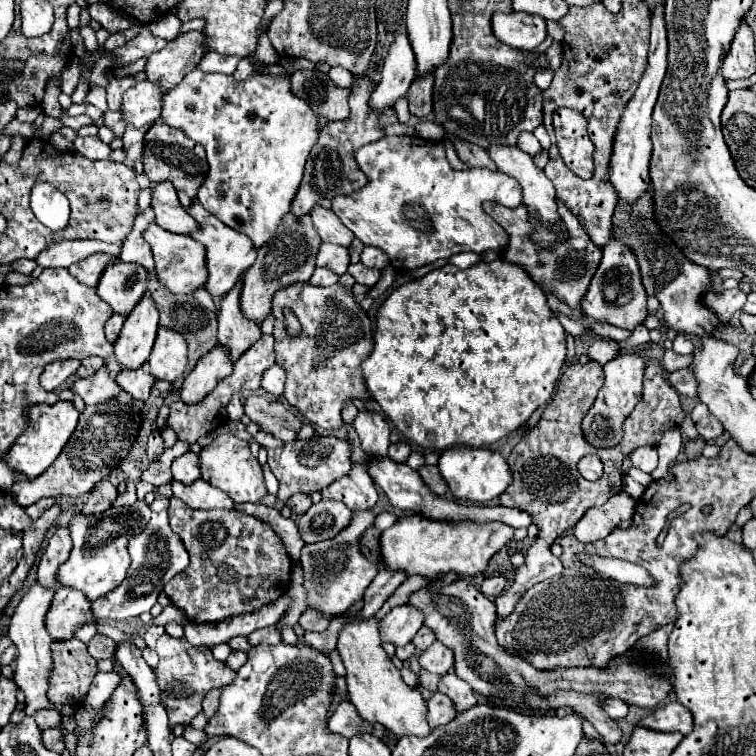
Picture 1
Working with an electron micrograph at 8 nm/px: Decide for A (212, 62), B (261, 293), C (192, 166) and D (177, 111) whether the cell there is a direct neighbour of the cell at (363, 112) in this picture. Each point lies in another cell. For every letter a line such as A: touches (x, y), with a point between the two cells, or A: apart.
A: apart
B: touches (299, 216)
C: apart
D: touches (304, 169)

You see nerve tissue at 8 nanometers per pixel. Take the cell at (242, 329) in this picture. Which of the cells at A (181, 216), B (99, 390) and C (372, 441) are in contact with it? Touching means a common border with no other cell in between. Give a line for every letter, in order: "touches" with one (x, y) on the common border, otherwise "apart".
A: apart
B: apart
C: apart

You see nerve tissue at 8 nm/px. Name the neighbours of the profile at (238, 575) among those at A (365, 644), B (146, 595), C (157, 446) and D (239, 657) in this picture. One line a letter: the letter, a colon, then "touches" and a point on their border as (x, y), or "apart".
A: apart
B: touches (183, 544)
C: apart
D: apart

